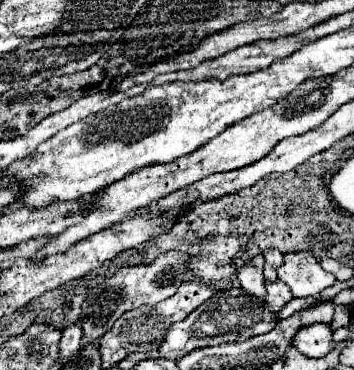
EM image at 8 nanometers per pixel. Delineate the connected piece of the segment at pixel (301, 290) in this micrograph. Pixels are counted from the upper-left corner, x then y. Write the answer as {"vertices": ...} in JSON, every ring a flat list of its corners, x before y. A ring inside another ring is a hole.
{"vertices":[[306,252,286,254,284,264,278,268,278,278,288,284,294,298,318,296,324,288,336,282,334,274,328,274,320,262]]}

